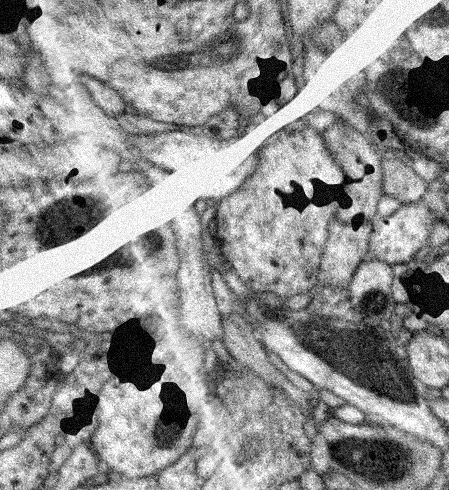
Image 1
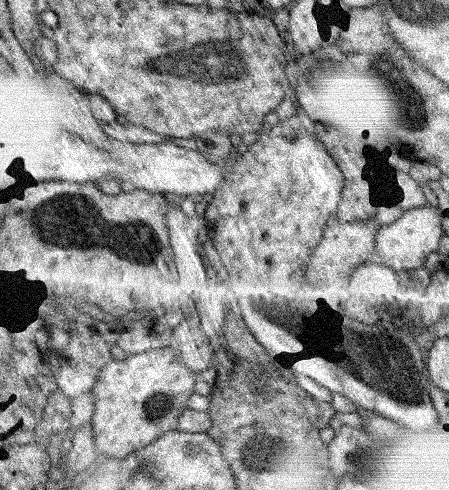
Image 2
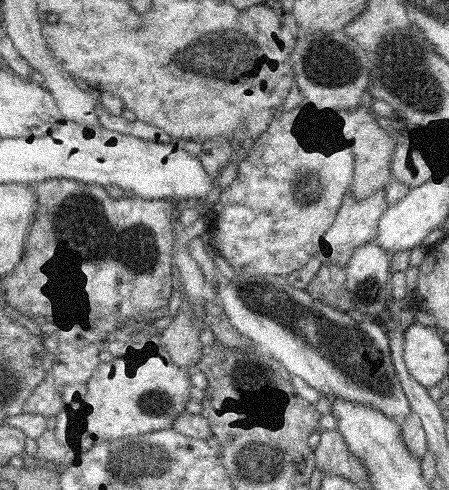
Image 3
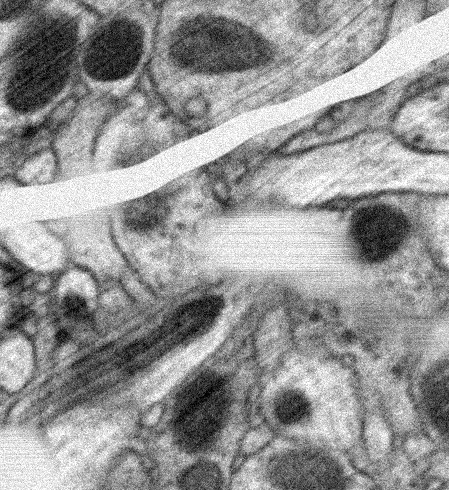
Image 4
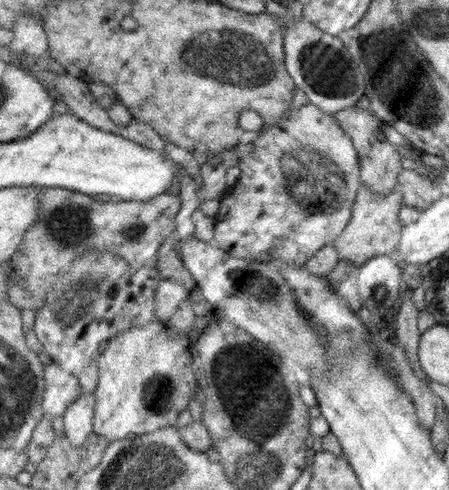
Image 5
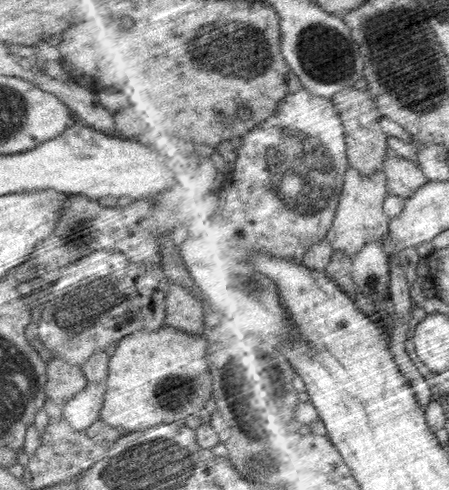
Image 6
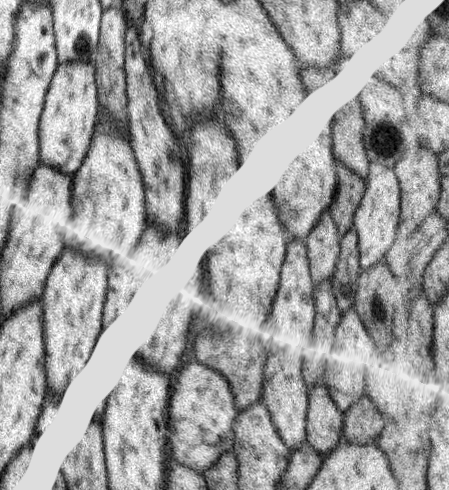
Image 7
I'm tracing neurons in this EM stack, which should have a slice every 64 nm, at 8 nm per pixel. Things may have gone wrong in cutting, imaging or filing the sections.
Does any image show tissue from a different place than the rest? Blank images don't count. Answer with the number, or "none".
7

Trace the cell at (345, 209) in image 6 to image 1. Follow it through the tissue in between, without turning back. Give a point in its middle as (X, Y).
(347, 246)

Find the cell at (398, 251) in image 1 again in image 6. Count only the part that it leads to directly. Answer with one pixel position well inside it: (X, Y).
(438, 205)

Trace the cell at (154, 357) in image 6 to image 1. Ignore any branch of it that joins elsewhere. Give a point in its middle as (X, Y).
(147, 422)

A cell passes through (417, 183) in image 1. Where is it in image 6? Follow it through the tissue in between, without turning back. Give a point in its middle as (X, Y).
(403, 179)

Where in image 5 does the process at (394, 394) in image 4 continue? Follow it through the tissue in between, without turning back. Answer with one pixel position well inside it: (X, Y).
(62, 389)

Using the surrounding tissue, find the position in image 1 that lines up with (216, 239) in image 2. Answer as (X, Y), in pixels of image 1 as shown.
(224, 237)

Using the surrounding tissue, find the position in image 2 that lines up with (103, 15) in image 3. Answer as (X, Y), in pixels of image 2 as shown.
(94, 18)

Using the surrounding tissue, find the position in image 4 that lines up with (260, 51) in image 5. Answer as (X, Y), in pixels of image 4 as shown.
(183, 31)

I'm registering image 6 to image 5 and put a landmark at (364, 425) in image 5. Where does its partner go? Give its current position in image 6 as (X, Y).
(357, 413)

